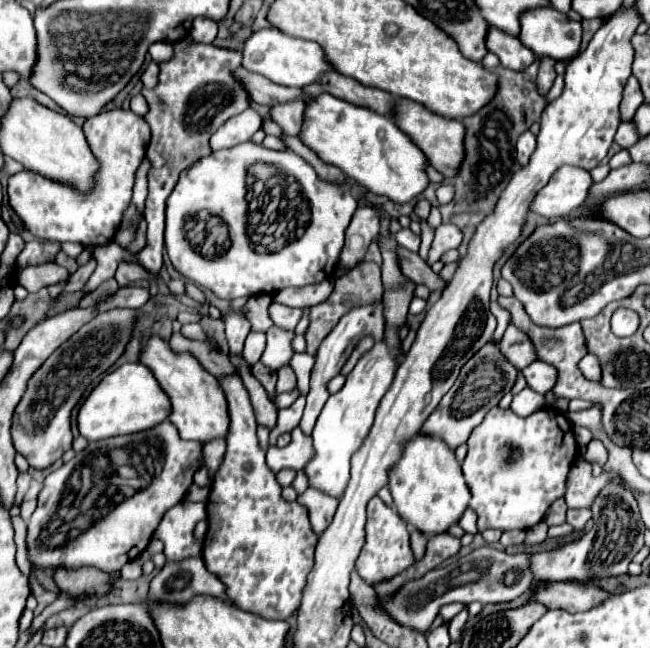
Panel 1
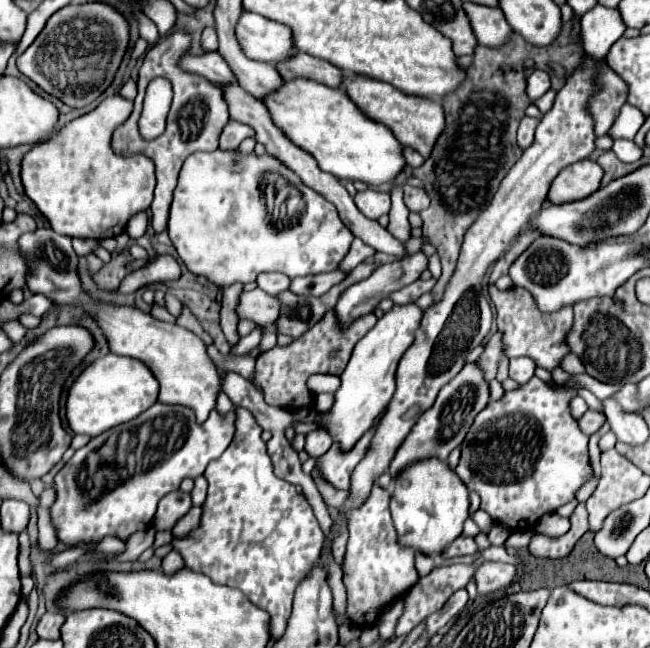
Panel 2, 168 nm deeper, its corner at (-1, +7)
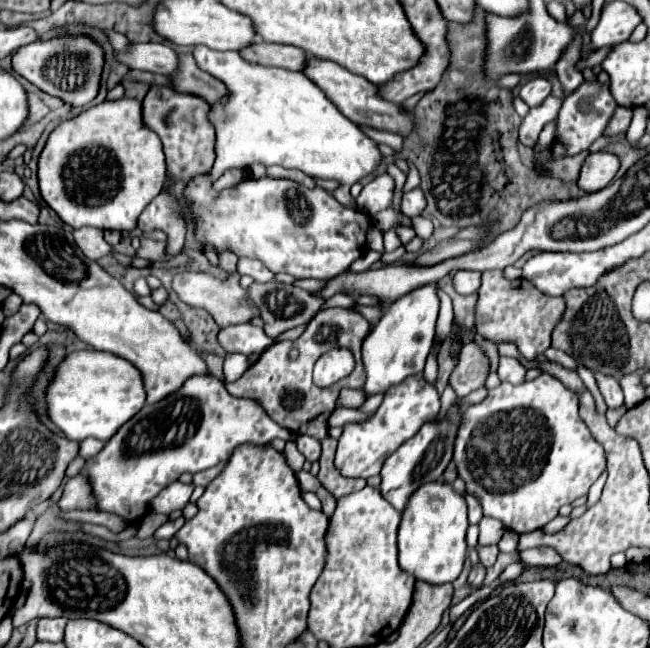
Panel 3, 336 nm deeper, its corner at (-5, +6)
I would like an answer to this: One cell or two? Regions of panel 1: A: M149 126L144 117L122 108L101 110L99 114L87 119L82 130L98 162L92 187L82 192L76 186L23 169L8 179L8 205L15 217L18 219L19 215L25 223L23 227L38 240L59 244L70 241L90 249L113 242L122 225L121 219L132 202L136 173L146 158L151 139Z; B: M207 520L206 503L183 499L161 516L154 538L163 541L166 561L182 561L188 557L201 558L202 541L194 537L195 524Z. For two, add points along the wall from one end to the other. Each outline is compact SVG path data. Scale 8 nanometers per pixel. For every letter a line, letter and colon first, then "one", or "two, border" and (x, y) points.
A: one
B: one

